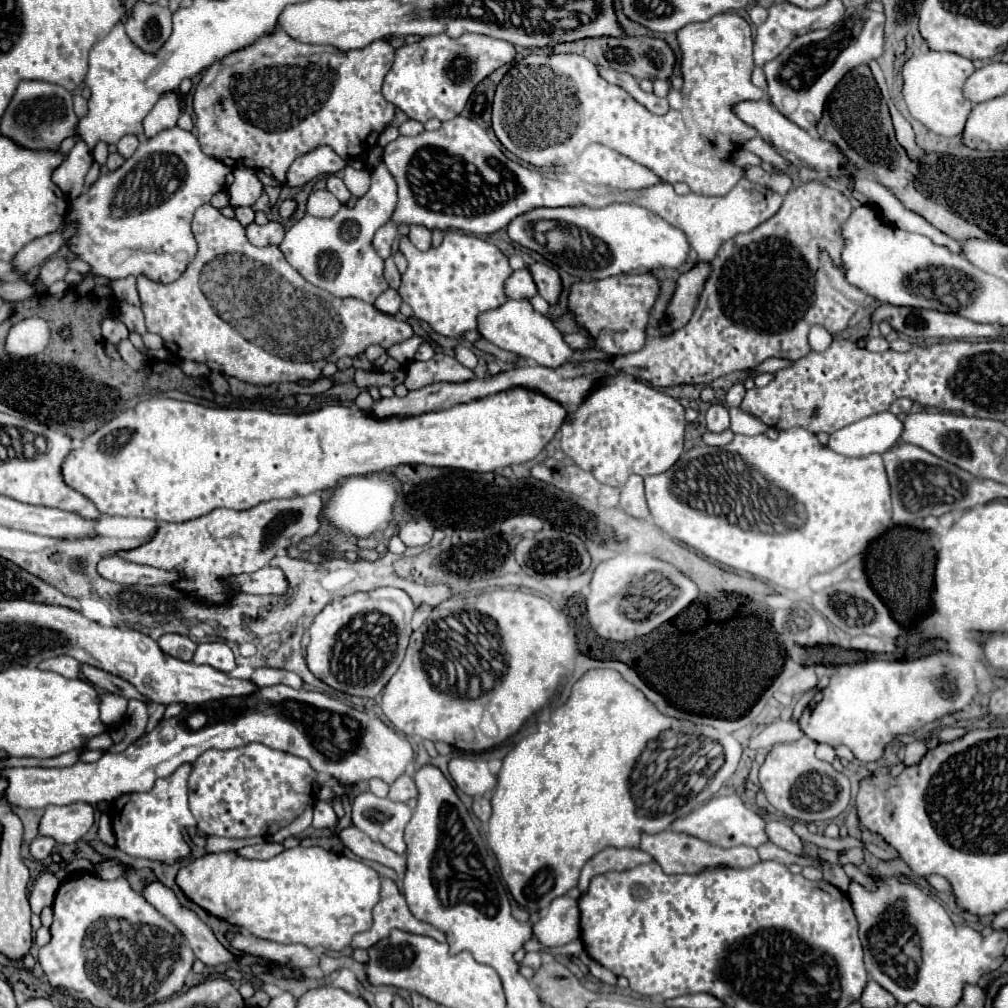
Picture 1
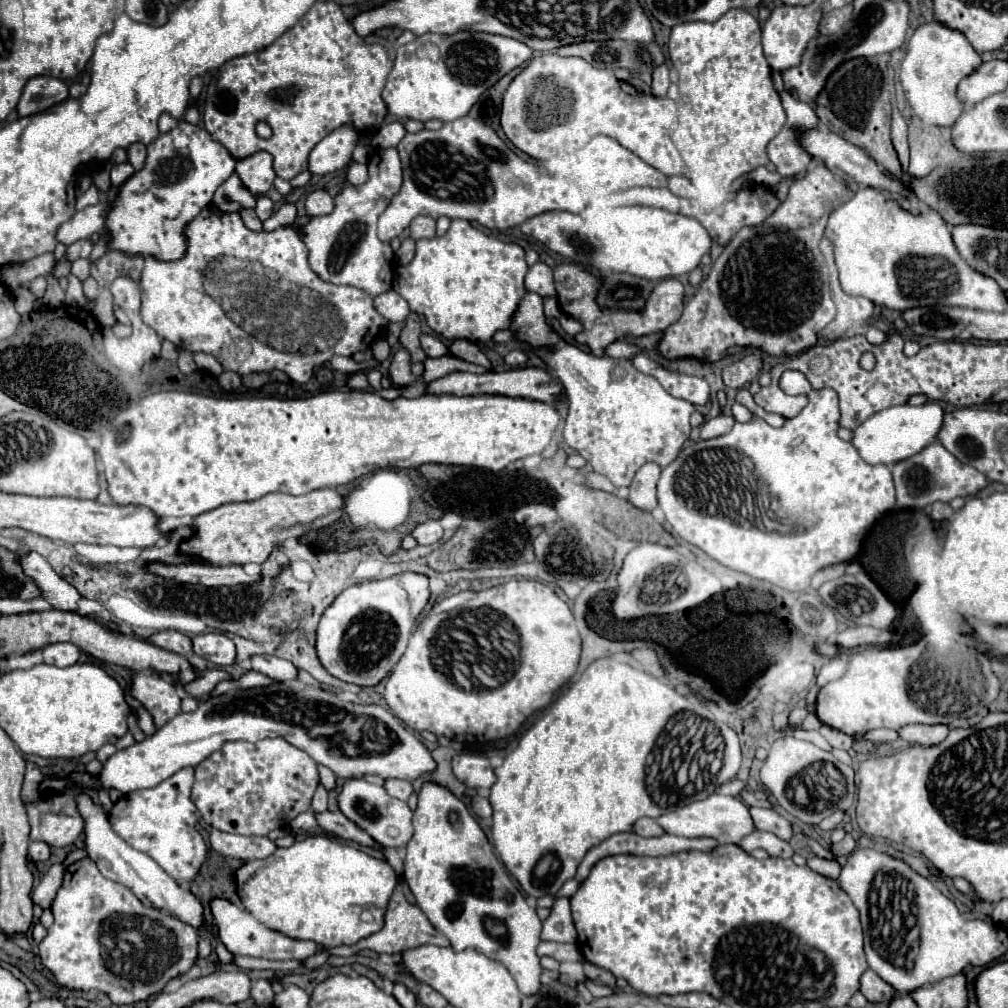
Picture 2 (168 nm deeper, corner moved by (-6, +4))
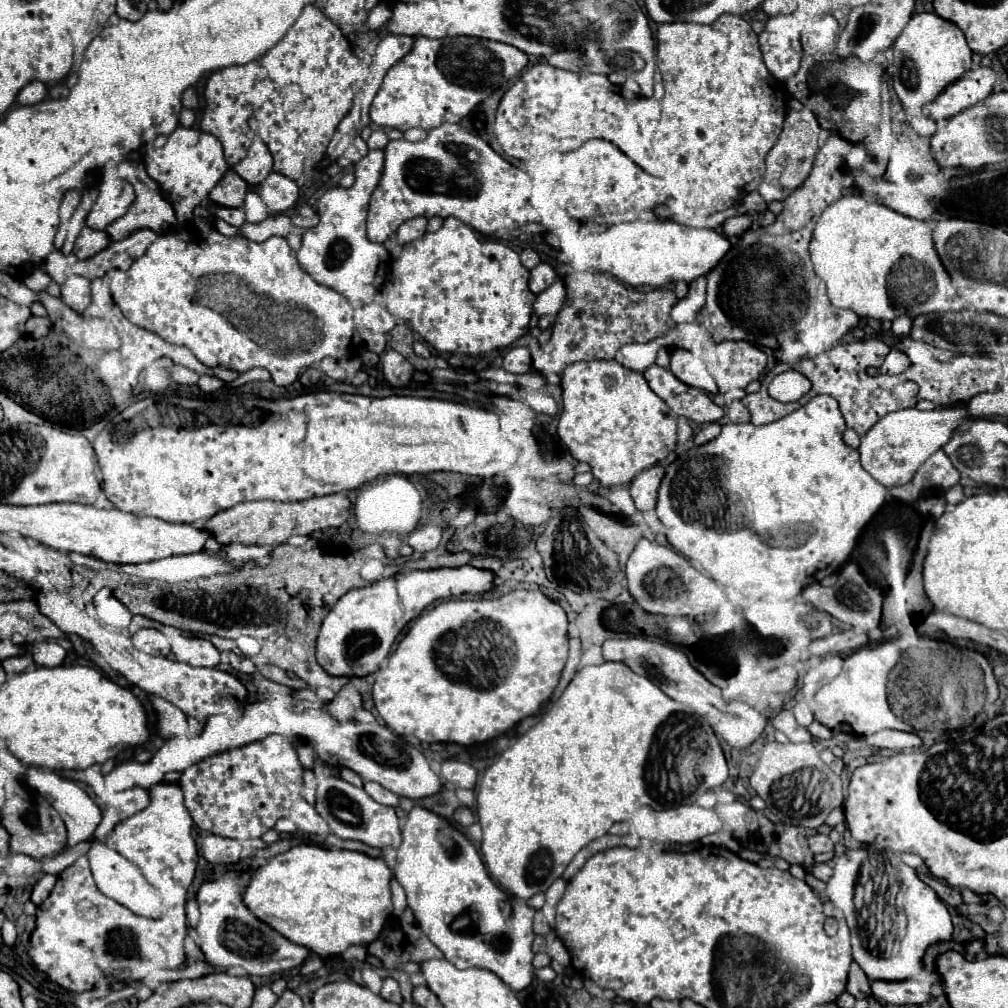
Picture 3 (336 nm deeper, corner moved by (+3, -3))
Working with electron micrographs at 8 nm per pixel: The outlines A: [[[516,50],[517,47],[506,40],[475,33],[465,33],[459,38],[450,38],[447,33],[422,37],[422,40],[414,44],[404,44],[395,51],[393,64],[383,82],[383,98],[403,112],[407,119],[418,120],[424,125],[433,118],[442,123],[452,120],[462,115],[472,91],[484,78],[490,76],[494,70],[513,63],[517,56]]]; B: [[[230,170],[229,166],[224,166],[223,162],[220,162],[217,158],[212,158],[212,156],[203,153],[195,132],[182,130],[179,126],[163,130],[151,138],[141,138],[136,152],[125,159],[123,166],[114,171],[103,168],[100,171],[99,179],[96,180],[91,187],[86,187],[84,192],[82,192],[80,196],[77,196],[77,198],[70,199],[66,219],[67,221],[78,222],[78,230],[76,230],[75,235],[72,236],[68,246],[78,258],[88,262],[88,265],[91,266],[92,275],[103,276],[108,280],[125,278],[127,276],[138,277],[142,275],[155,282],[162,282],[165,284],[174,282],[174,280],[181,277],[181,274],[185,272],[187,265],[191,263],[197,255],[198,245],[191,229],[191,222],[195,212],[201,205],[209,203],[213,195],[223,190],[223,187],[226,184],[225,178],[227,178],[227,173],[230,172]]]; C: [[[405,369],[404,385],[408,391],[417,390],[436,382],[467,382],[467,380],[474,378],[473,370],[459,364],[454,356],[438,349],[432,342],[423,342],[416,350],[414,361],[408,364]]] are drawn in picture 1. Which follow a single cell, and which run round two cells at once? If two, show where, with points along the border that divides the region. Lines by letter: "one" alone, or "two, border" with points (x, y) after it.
A: one
B: one
C: two, border (438, 349), (429, 359), (414, 361)

